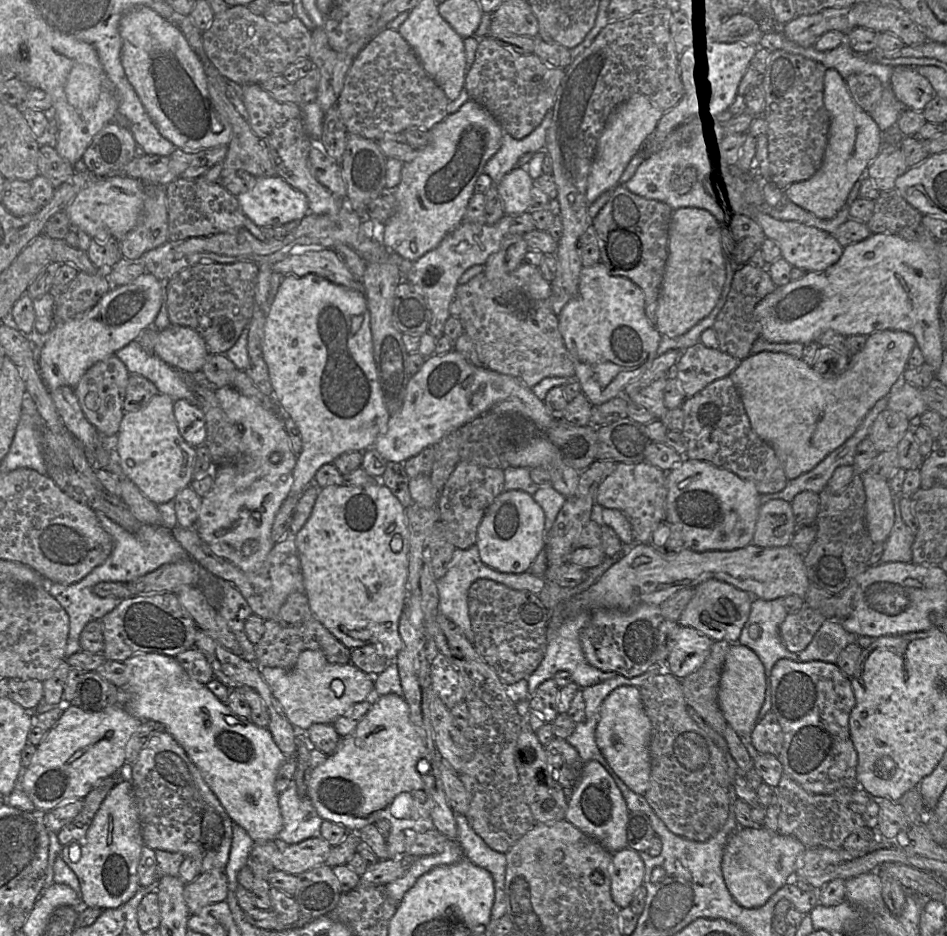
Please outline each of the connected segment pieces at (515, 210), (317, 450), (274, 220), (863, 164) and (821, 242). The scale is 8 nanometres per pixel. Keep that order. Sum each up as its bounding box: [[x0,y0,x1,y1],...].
[[495,167,533,216],[262,273,391,495],[236,175,309,227],[786,67,884,219],[750,211,844,272]]

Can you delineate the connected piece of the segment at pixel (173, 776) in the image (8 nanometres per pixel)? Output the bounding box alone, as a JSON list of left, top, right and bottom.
[131,731,233,873]

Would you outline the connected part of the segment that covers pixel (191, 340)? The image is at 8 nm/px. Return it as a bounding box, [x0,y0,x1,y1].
[153,324,209,373]

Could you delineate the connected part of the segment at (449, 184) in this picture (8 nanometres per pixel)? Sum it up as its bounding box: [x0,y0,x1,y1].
[378,100,504,263]

